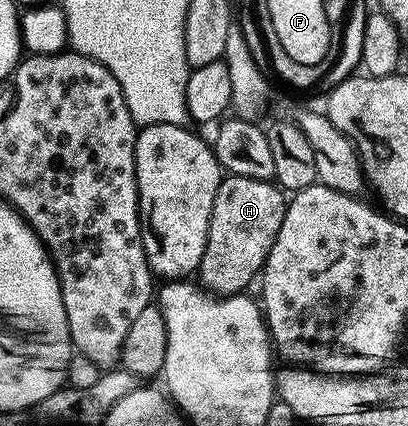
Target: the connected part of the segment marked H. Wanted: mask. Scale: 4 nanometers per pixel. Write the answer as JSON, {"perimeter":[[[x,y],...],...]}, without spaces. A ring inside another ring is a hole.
{"perimeter":[[[223,176],[212,203],[208,239],[196,270],[197,280],[203,289],[229,295],[245,290],[245,285],[259,276],[280,231],[280,223],[284,223],[287,200],[287,194],[273,180]]]}

